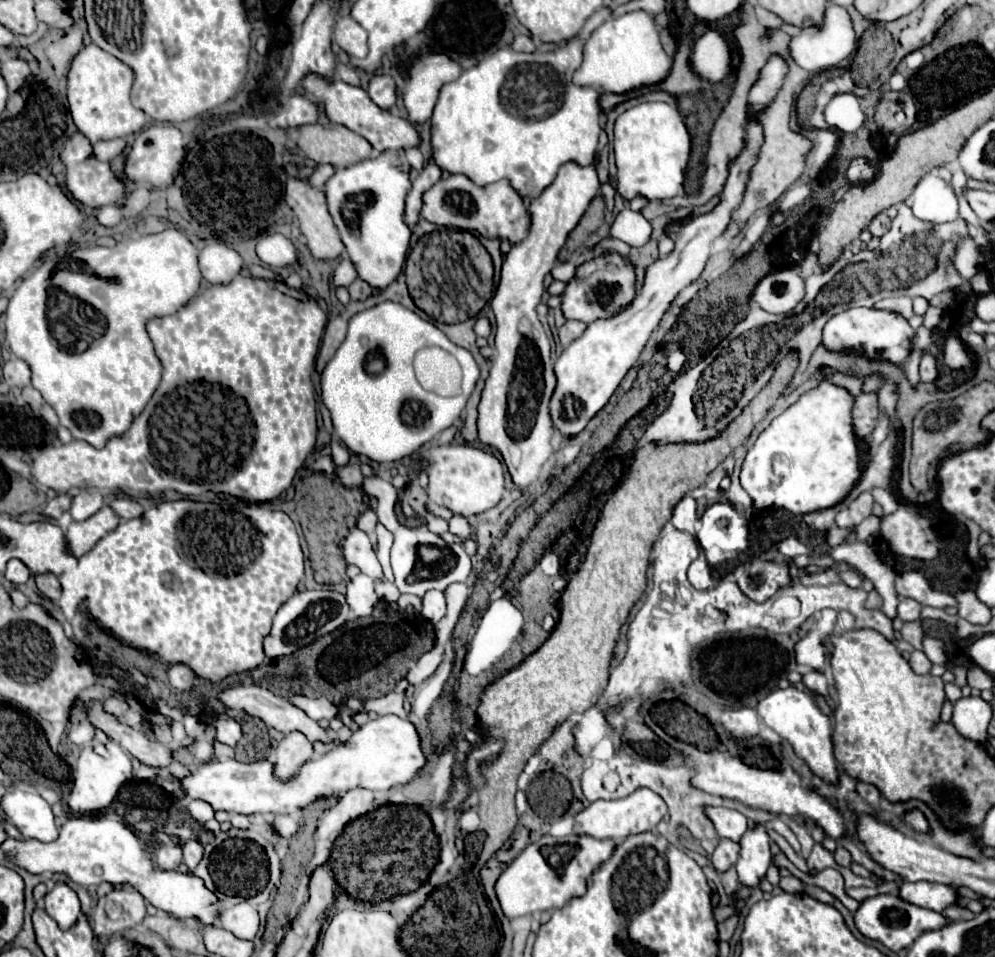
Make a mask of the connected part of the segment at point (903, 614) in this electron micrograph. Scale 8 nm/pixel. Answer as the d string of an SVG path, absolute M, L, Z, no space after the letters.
M901 598L899 606L897 606L897 614L903 622L911 622L911 620L917 620L919 618L919 612L921 612L921 604L915 602L913 598Z

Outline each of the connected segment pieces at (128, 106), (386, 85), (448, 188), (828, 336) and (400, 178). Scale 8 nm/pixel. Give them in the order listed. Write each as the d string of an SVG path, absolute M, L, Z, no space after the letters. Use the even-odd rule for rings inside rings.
M97 44L85 46L71 64L67 78L67 100L69 112L79 128L91 144L99 140L125 138L129 134L141 132L145 126L145 114L131 104L129 92L133 86L133 70L117 60L113 54L101 50Z
M373 76L369 82L369 98L383 110L389 110L395 104L395 84L387 76Z
M463 174L447 176L439 180L435 186L431 186L423 196L421 216L437 226L477 232L487 238L509 240L511 246L525 238L531 226L531 216L527 206L523 204L523 196L509 184L509 180L477 186Z
M851 308L847 312L835 314L833 320L829 320L823 328L823 344L829 350L839 350L839 348L857 348L865 356L875 356L883 352L883 358L891 362L905 362L911 350L911 338L913 338L913 328L909 322L895 314L895 312L885 312L885 310L875 310L875 308Z
M385 150L349 168L335 170L335 174L325 182L323 188L329 214L335 222L341 242L345 244L345 252L357 270L357 276L375 290L385 290L389 284L393 284L403 272L403 264L407 260L411 228L405 222L403 214L405 214L405 196L411 190L409 170L411 166L405 164L397 152L393 154ZM361 192L373 194L371 206L367 208L355 206L355 210L349 216L343 216L345 206L351 204Z

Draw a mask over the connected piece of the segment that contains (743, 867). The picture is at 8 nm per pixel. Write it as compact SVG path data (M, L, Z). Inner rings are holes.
M755 824L755 828L749 828L743 834L739 844L741 844L737 860L739 882L743 886L757 888L759 880L765 878L765 872L771 864L771 852L769 852L771 838L767 834L767 828L763 824Z

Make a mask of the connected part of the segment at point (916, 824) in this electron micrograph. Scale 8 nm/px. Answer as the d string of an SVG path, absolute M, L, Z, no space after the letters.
M917 810L909 812L909 814L905 816L905 822L907 822L907 826L911 826L915 832L929 832L929 826L927 826L927 822L925 822L925 816L923 816L921 812L917 812Z

